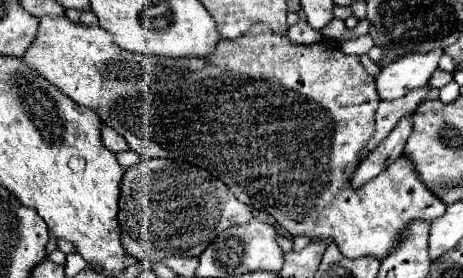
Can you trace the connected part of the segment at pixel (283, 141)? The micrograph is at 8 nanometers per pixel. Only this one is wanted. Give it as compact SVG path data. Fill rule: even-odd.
M42 17L40 19L40 27L38 27L38 37L34 41L34 45L30 45L30 49L24 55L26 63L42 73L52 85L56 85L62 93L66 93L72 101L76 101L78 105L90 107L92 111L96 111L102 121L112 127L116 133L120 133L130 149L134 149L138 155L144 157L166 157L166 159L180 159L186 161L190 165L202 167L206 171L210 171L214 177L218 177L232 193L234 197L252 207L252 209L260 209L266 211L268 215L272 215L276 219L276 223L292 237L310 237L310 239L334 239L338 249L350 257L350 259L358 259L362 255L372 255L376 259L382 259L386 251L390 251L390 245L394 245L394 241L398 241L398 233L402 233L402 229L414 221L414 219L428 219L434 221L436 217L440 217L446 211L446 203L442 203L420 179L414 163L410 161L410 157L400 155L386 171L382 171L376 179L370 179L368 183L364 183L362 187L352 187L352 177L360 165L360 153L362 149L366 149L368 141L374 135L374 115L376 115L376 107L380 103L378 91L376 91L376 81L366 73L366 69L362 67L360 59L356 55L346 55L338 49L338 45L330 43L330 41L318 41L312 45L298 45L292 43L286 35L278 35L274 33L268 25L254 25L246 35L238 37L238 39L220 39L214 47L214 51L210 53L210 57L200 59L200 57L184 57L184 59L170 59L170 57L160 57L160 55L142 55L142 53L130 53L126 49L120 49L118 45L114 45L110 33L106 33L106 29L102 27L88 27L82 23L72 23L68 17Z

